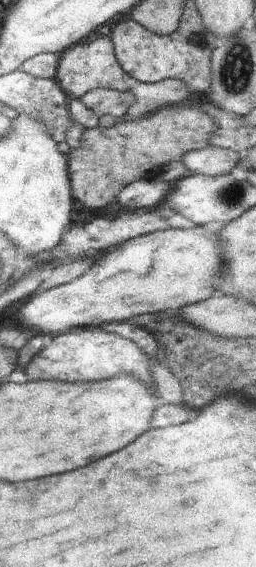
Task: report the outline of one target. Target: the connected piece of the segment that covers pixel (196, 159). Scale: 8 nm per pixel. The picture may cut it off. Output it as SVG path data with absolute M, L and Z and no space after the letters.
M207 144L201 149L191 150L183 154L180 161L191 174L220 176L231 172L239 158L240 155L236 151Z

